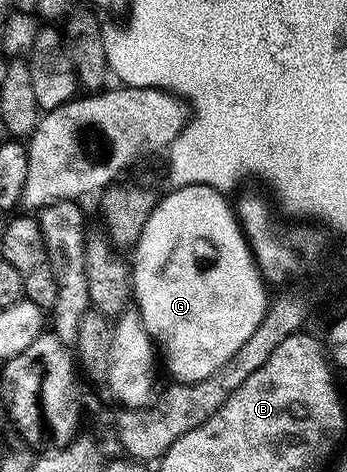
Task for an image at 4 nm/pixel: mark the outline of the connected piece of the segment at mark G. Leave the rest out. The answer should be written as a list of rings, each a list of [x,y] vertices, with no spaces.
[[[201,184],[172,188],[159,197],[134,247],[136,264],[131,265],[134,298],[142,304],[140,313],[162,353],[163,367],[164,364],[168,367],[177,384],[202,382],[202,378],[210,378],[210,374],[226,366],[268,313],[269,285],[254,249],[244,236],[235,207],[228,200],[217,188]]]

